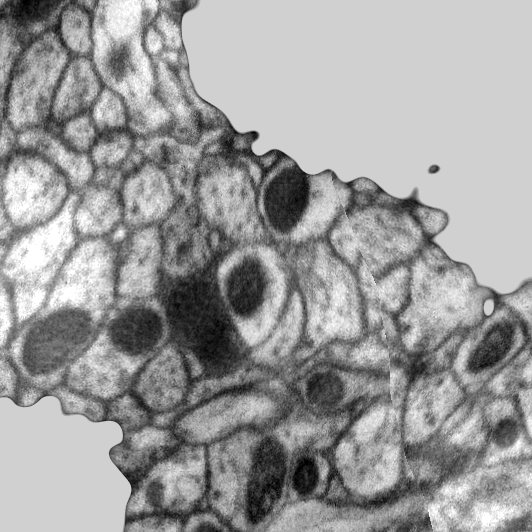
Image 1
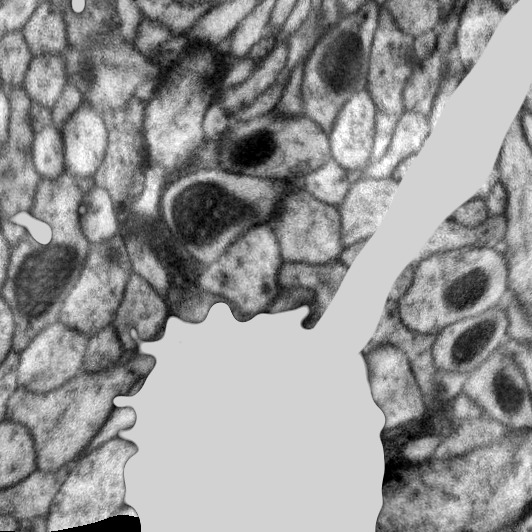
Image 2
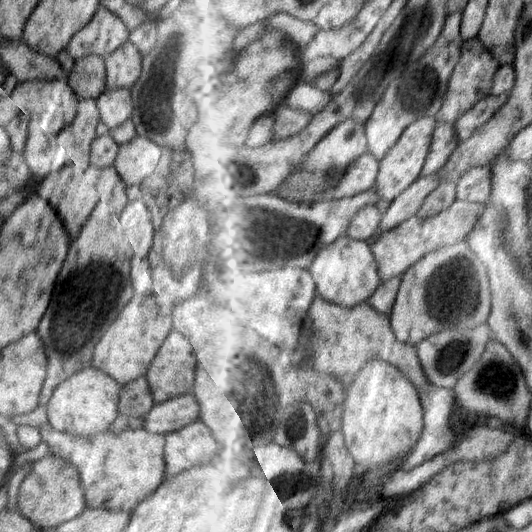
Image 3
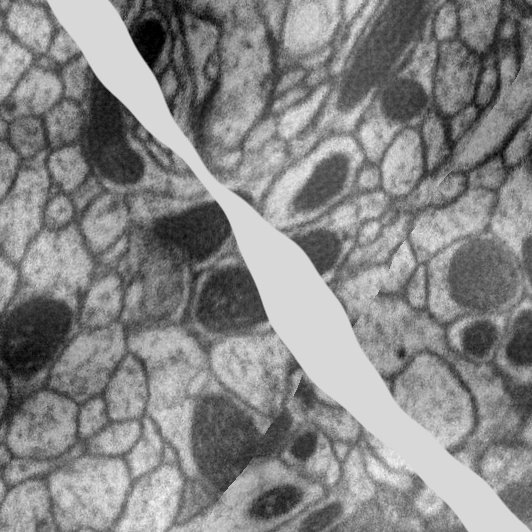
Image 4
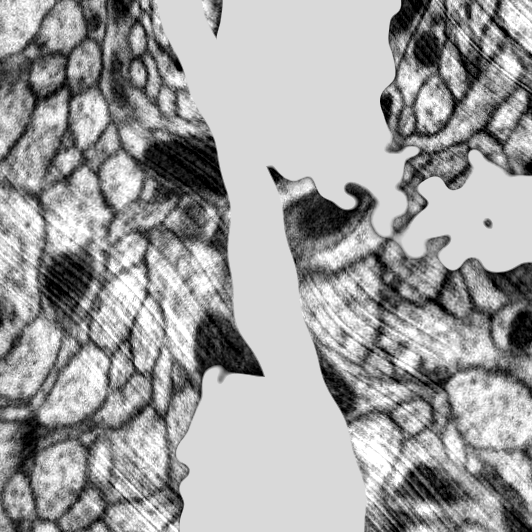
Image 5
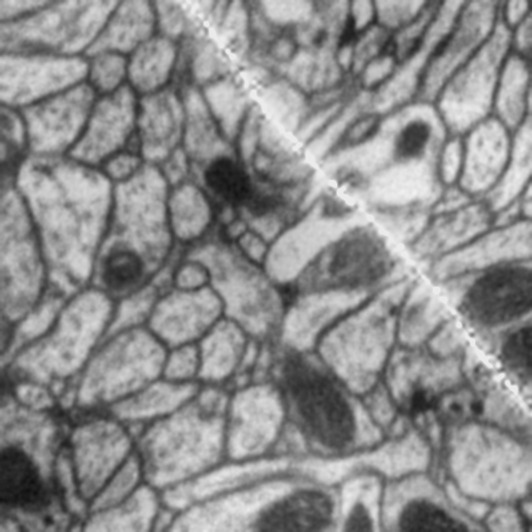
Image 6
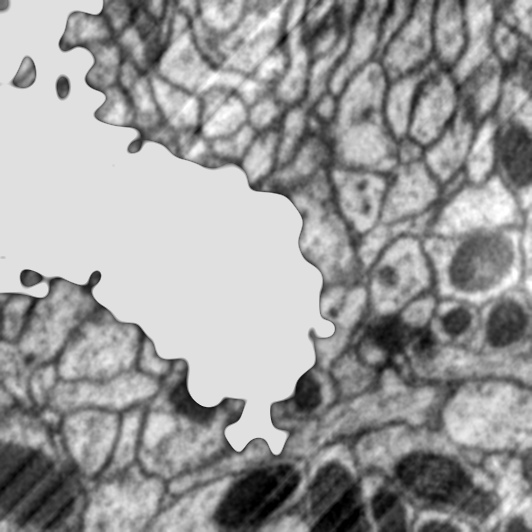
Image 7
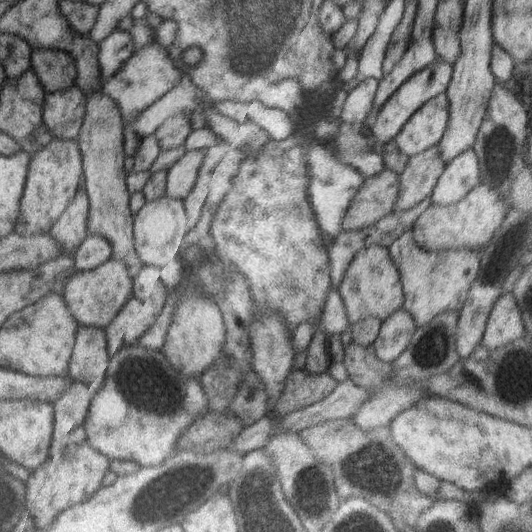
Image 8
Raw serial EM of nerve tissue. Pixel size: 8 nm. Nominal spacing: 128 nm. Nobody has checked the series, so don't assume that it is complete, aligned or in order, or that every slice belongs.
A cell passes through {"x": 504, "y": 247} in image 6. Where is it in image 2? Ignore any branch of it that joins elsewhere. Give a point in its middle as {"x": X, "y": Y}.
{"x": 373, "y": 206}

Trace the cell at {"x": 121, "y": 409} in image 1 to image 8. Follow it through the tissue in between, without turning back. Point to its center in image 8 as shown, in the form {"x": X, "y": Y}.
{"x": 91, "y": 363}

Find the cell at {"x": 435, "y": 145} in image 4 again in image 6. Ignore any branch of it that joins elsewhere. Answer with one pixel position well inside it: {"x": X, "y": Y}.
{"x": 512, "y": 104}

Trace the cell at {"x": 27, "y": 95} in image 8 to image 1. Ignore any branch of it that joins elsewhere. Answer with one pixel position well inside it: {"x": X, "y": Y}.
{"x": 34, "y": 261}

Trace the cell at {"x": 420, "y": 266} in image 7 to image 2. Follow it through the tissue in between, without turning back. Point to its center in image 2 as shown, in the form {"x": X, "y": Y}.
{"x": 312, "y": 232}

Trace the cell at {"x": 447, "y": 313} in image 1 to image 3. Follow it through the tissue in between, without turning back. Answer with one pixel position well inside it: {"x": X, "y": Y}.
{"x": 448, "y": 290}

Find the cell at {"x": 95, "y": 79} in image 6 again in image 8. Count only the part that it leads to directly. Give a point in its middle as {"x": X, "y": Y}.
{"x": 16, "y": 54}

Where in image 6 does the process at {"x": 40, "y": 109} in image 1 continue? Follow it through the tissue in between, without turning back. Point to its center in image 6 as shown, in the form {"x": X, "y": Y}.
{"x": 70, "y": 28}

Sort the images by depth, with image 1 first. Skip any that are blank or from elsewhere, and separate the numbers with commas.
1, 2, 3, 4, 5, 6, 7, 8

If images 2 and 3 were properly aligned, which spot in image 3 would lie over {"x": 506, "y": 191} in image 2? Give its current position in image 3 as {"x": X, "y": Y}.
{"x": 477, "y": 173}

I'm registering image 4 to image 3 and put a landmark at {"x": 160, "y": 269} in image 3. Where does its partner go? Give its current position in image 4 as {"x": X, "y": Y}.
{"x": 133, "y": 321}

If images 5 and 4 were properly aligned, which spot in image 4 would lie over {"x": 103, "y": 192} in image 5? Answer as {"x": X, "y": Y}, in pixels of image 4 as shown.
{"x": 88, "y": 243}

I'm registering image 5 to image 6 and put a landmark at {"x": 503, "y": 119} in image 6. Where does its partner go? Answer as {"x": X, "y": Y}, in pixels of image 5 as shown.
{"x": 449, "y": 75}

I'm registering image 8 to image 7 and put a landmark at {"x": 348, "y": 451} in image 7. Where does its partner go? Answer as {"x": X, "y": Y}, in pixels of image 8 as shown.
{"x": 280, "y": 447}

